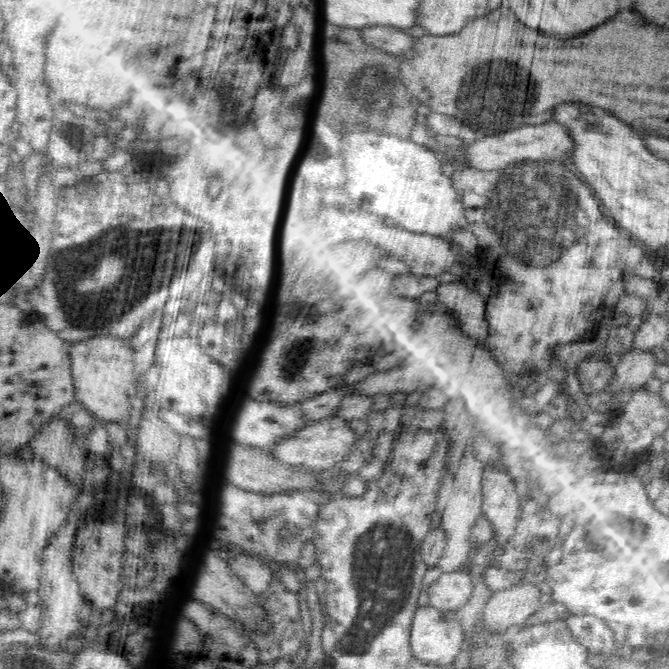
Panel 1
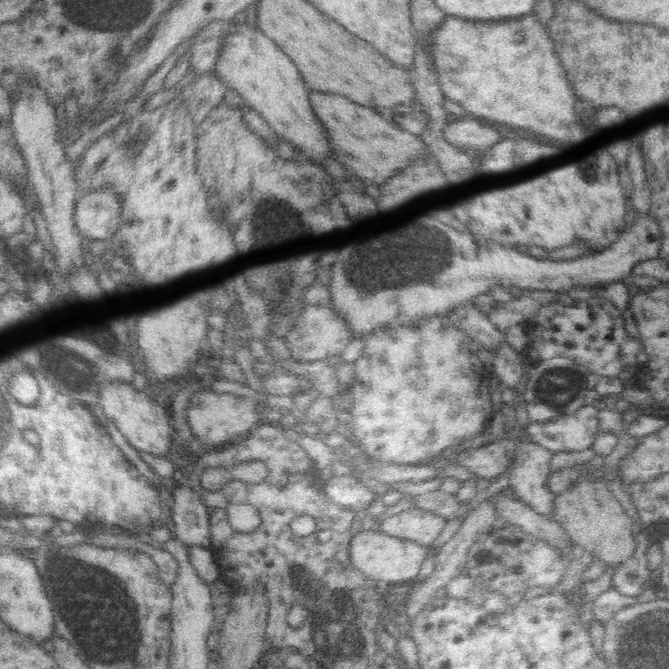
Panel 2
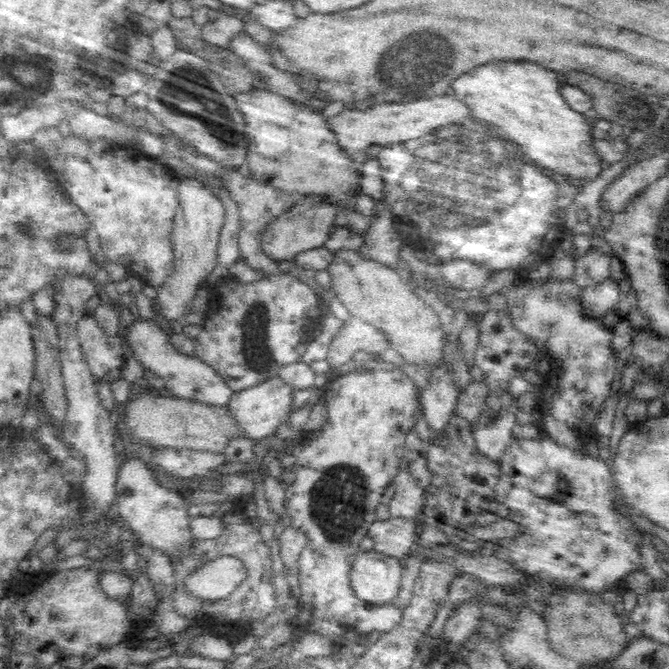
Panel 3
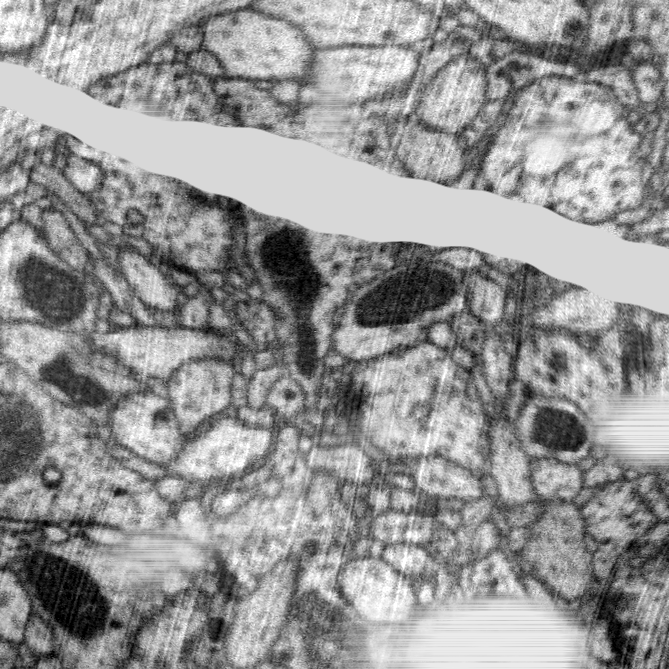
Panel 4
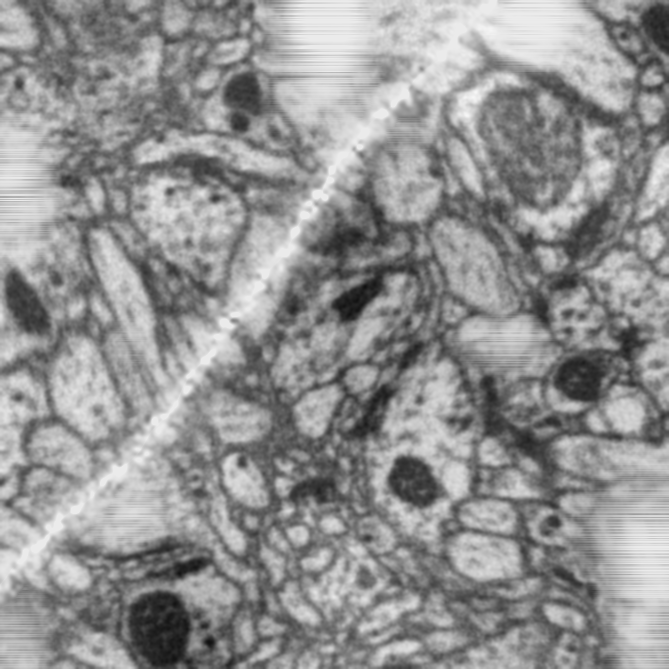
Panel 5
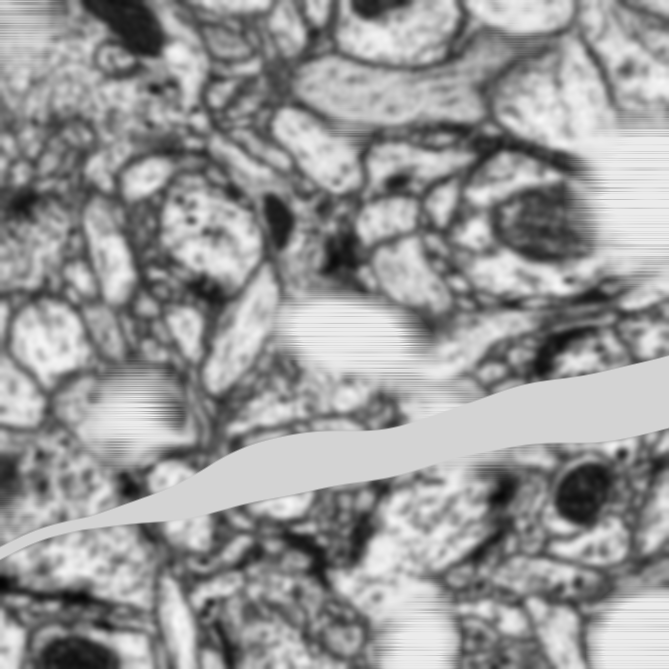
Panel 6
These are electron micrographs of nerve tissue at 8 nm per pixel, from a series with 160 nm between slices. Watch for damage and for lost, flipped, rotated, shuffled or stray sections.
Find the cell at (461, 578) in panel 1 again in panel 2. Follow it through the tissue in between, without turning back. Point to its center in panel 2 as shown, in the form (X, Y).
(415, 524)

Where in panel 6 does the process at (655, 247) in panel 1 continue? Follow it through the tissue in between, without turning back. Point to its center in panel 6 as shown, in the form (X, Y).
(555, 95)

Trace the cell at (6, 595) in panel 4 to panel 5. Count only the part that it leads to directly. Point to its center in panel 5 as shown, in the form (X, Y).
(72, 576)

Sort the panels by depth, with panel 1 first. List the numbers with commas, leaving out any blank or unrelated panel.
1, 3, 5, 6, 2, 4

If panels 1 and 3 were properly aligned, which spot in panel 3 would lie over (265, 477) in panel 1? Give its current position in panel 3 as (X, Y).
(247, 439)

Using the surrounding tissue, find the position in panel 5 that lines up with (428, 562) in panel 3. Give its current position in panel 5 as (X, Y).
(566, 541)

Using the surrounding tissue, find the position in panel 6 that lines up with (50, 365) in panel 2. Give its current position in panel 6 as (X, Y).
(94, 442)

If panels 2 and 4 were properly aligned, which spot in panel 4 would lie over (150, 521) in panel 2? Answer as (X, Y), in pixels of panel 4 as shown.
(152, 532)

